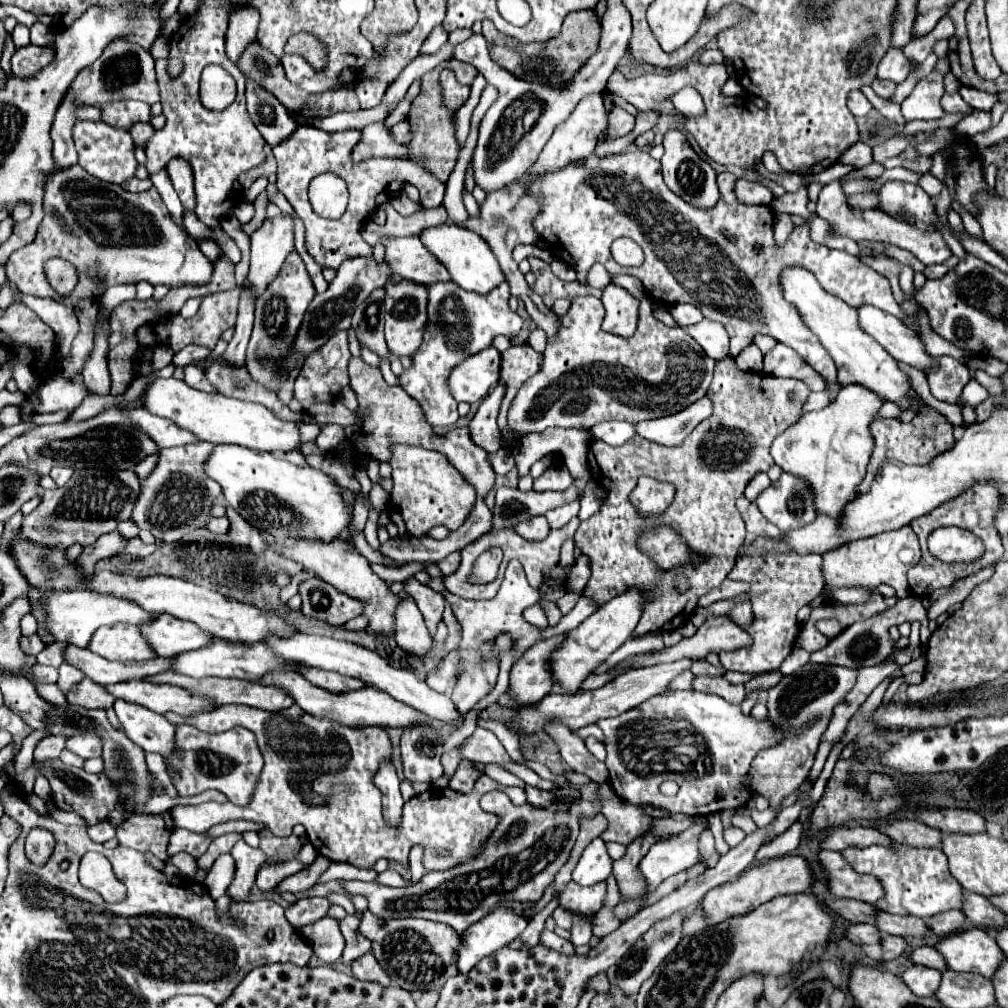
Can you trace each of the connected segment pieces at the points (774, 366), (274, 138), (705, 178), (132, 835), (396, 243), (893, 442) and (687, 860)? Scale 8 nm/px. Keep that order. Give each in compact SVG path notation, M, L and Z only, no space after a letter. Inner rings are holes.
M778 343L774 351L770 351L764 357L764 373L774 375L774 377L792 377L804 381L810 391L824 391L826 383L824 379L810 367L806 365L804 359L794 349L788 349L786 345Z
M246 79L246 103L250 119L272 147L284 141L298 127L294 119L290 119L286 107L278 103L268 89L250 79Z
M672 129L666 133L664 149L666 153L662 157L662 175L668 189L698 209L712 209L712 205L716 205L716 201L720 199L716 185L716 171L688 145L686 137L680 131Z
M170 809L160 815L130 815L116 831L116 837L122 847L136 849L140 853L152 853L158 859L166 861L166 845L174 829ZM166 839L166 845L164 845Z
M384 237L382 241L386 243L386 263L402 279L422 285L450 281L444 265L440 265L418 237Z
M926 407L924 411L920 411L918 417L914 417L910 423L900 423L898 419L874 419L870 433L874 435L874 451L872 451L872 457L868 463L866 477L858 487L860 493L868 491L870 483L876 475L876 469L884 459L900 459L902 463L908 463L908 465L928 465L932 461L932 457L946 453L954 445L952 423L932 407Z
M694 823L678 837L652 845L648 855L640 861L640 871L648 881L648 891L654 891L664 879L690 869L696 863L696 841L702 831L704 827Z

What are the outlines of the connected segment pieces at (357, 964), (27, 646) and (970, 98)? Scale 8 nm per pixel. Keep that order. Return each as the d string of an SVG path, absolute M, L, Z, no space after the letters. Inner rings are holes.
M364 955L364 957L358 957L356 961L352 961L352 973L356 979L360 981L378 981L380 985L388 985L390 979L388 975L380 969L378 961L374 959L374 955Z
M35 633L31 636L31 639L22 639L22 641L20 641L20 647L22 647L24 653L32 656L37 656L38 653L44 649L41 639L37 638ZM34 645L36 645L36 647L34 647Z
M960 87L960 97L976 111L990 111L996 103L996 97L998 95L990 95L990 93L982 93L978 89L972 89L972 87Z

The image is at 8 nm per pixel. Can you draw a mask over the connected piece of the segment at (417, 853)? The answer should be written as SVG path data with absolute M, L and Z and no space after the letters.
M414 847L410 853L411 884L416 884L425 875L425 869L420 859L422 859L422 847Z

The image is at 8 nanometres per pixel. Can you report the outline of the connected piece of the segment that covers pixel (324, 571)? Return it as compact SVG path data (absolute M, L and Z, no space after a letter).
M300 539L296 545L284 545L284 543L274 543L272 545L278 553L282 553L288 559L294 559L296 563L300 563L302 567L318 573L318 577L330 585L334 585L336 589L340 589L342 593L366 603L364 607L364 615L370 619L370 627L368 631L374 635L380 633L390 633L394 629L394 609L398 605L398 597L390 591L388 583L384 583L368 565L368 561L354 549L352 543L344 541L344 539L334 539L332 543L322 543L322 541L306 541Z

